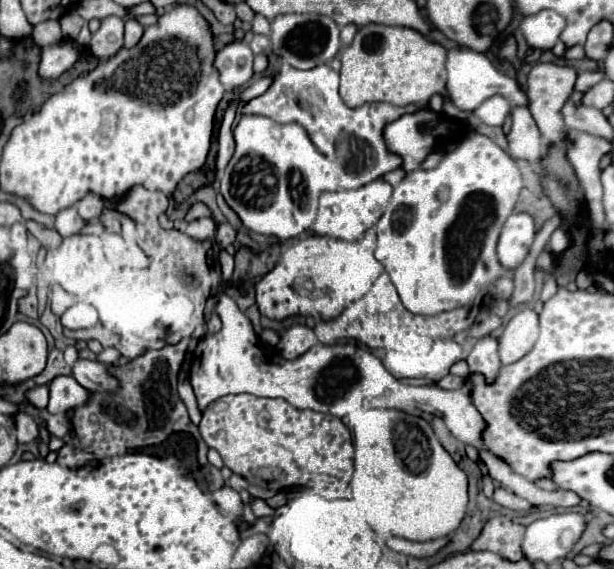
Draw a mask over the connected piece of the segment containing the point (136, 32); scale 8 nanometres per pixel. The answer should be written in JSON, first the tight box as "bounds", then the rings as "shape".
{"bounds":[124,19,144,47],"shape":[[[134,19],[126,21],[126,31],[124,31],[124,47],[134,47],[134,45],[140,41],[142,33],[144,33],[144,27],[142,27],[138,21],[134,21]]]}

